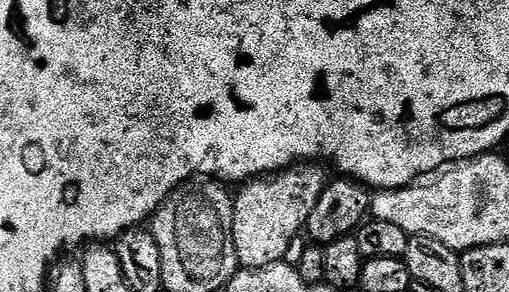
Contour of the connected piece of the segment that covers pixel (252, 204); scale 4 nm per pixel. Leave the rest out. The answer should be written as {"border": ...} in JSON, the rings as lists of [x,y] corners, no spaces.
{"border":[[[300,166],[283,174],[269,174],[263,178],[247,181],[235,193],[234,206],[234,250],[238,254],[240,268],[266,268],[279,264],[292,248],[296,235],[308,227],[308,219],[322,190],[326,177],[316,166]]]}

